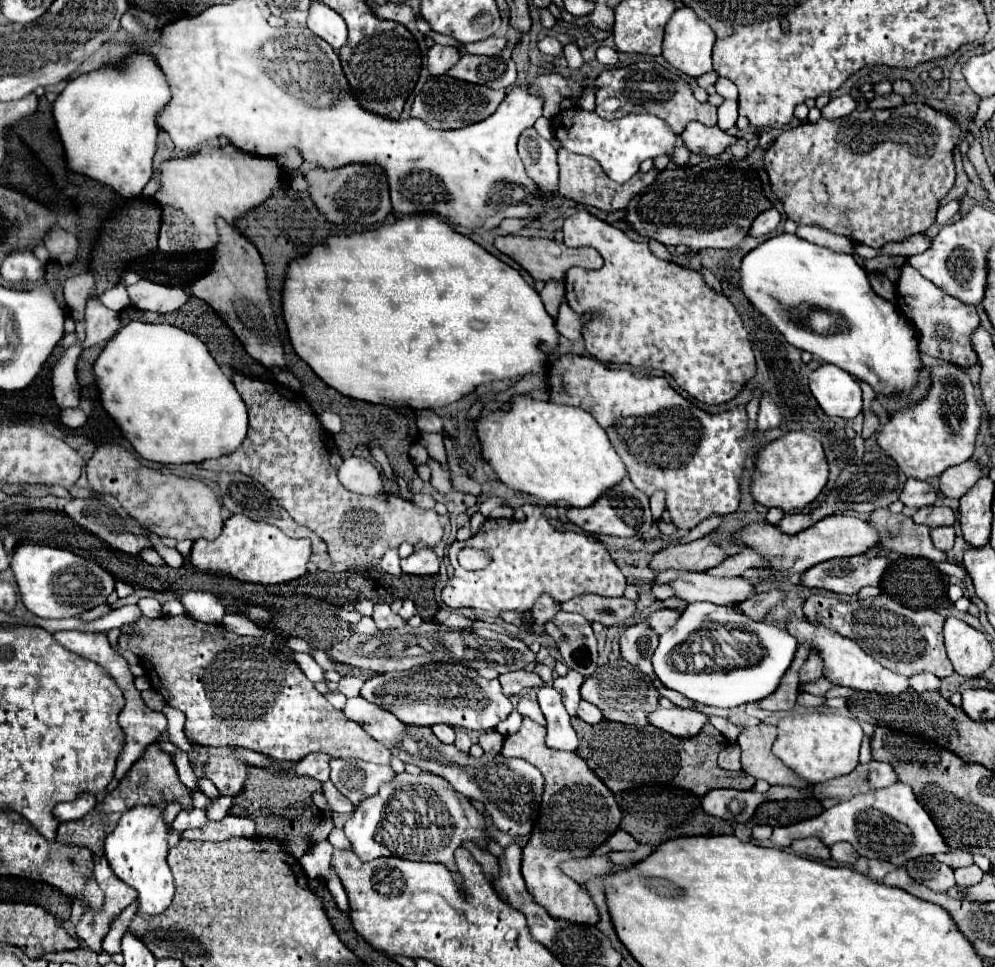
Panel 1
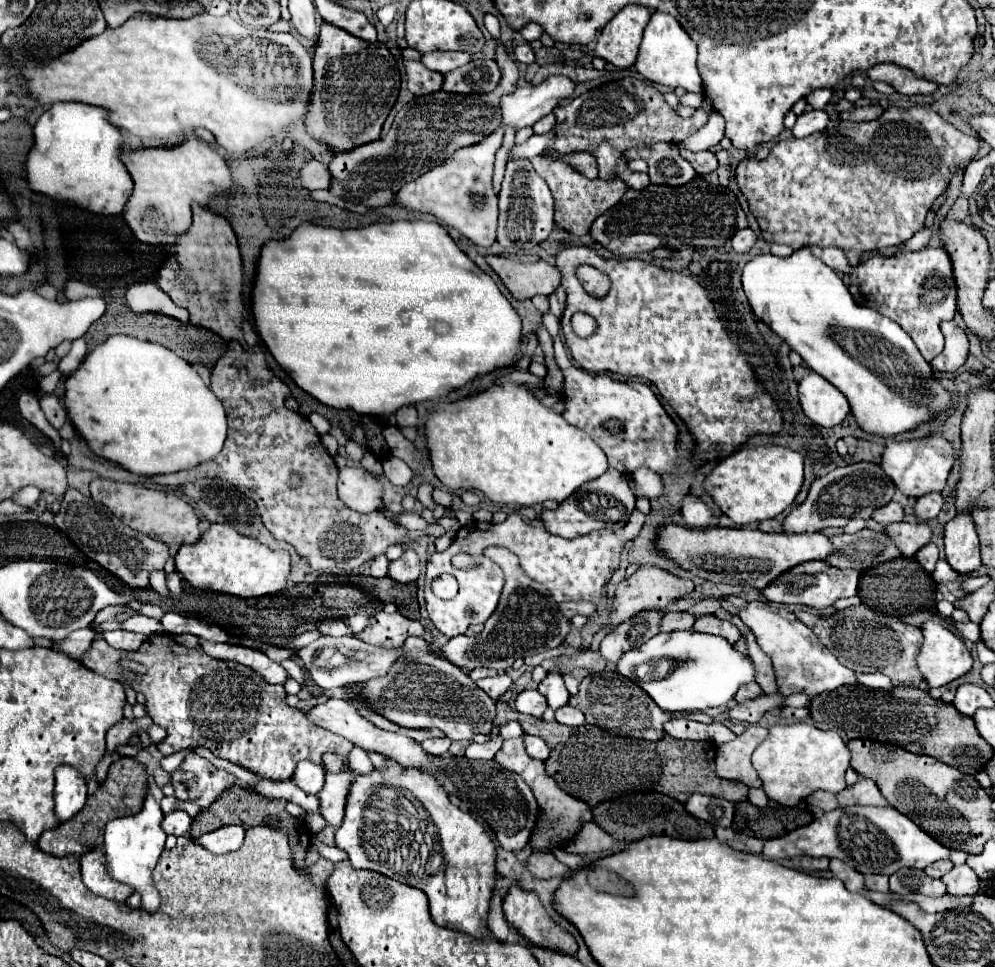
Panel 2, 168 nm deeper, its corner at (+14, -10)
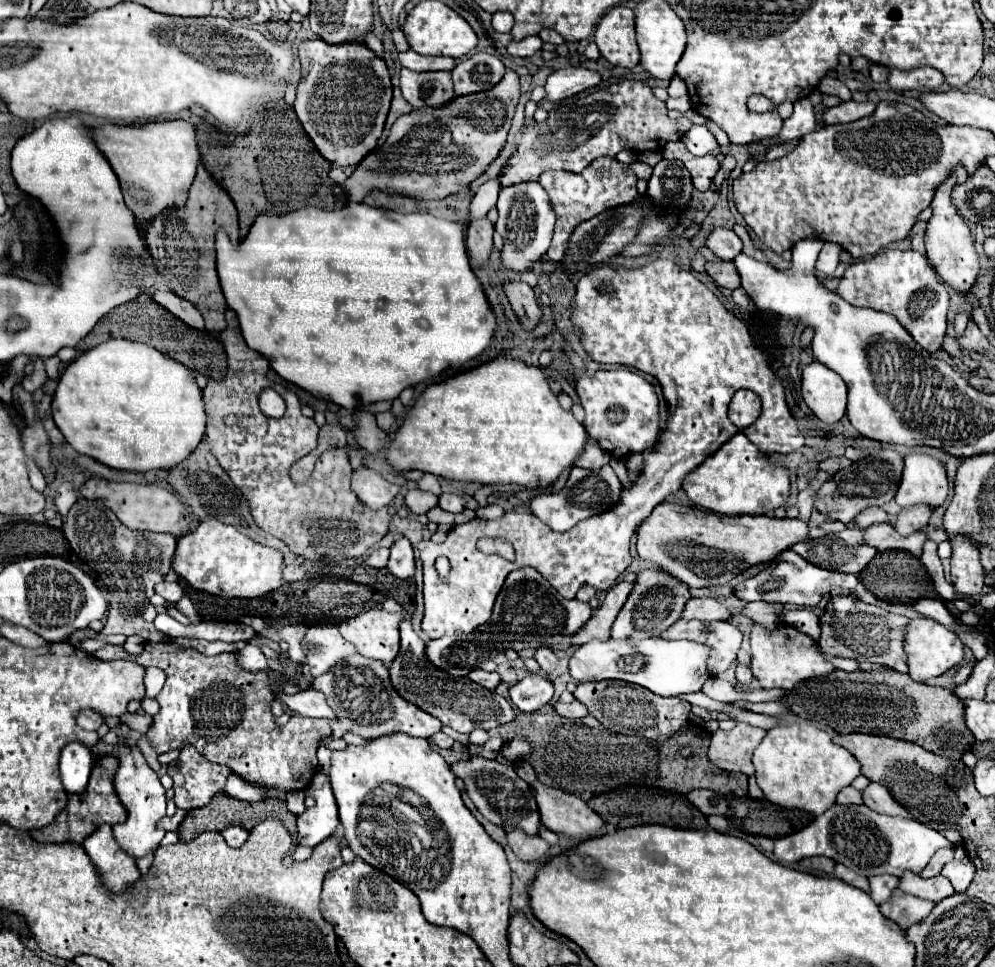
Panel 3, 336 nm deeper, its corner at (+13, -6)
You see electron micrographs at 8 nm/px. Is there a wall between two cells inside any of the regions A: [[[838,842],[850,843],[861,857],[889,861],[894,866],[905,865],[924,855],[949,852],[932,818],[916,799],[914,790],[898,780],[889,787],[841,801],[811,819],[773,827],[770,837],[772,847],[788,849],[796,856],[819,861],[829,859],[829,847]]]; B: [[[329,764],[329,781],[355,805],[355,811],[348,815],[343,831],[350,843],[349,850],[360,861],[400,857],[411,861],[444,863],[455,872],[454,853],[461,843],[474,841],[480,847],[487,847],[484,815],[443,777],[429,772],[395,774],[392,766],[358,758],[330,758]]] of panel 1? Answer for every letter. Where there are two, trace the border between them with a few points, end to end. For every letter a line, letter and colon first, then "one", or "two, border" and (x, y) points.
A: two, border (788, 848), (796, 838), (803, 838), (805, 836), (816, 836), (828, 848)
B: two, border (395, 774), (388, 783), (384, 783), (380, 787), (376, 794), (360, 801), (355, 806)

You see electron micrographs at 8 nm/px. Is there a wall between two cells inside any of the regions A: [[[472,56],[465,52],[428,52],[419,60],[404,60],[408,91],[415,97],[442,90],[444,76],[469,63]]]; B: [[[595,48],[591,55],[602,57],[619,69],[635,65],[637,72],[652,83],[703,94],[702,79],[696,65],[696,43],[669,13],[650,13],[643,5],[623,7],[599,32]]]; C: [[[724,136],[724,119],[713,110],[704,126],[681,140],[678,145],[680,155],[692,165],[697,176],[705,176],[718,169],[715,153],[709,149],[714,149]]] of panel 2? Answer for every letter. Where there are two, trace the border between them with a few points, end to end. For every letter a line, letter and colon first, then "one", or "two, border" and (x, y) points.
A: two, border (418, 60), (429, 70), (441, 72), (444, 75)
B: two, border (651, 13), (642, 32), (634, 61), (635, 64)
C: two, border (679, 146), (681, 145), (691, 151), (708, 151)

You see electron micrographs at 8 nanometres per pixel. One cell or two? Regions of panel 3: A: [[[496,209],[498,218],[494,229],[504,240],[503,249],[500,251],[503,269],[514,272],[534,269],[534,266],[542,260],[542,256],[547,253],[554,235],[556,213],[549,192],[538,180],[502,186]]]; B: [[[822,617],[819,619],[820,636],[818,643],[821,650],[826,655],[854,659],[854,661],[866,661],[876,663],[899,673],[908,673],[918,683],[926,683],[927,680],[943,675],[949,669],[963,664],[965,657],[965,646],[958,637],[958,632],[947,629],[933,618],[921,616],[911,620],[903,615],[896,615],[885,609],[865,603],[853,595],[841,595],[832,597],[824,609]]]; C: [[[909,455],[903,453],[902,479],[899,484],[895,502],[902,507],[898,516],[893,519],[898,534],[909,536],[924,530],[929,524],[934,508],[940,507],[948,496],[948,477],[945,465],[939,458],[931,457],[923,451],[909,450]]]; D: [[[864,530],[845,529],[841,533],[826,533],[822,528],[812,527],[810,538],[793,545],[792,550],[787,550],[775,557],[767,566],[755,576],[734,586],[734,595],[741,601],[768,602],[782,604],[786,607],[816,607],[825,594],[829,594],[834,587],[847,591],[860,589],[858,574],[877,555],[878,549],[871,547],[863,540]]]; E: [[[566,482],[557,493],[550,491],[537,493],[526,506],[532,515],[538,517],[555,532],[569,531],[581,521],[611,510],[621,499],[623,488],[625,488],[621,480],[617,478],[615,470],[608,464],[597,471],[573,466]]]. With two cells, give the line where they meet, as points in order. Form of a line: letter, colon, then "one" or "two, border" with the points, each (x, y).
A: one
B: two, border (911, 620), (906, 626), (904, 634), (904, 650), (908, 672)
C: two, border (902, 508), (917, 503), (926, 503), (933, 508)
D: two, border (791, 550), (794, 550), (813, 564), (841, 572), (852, 572), (857, 576)
E: one

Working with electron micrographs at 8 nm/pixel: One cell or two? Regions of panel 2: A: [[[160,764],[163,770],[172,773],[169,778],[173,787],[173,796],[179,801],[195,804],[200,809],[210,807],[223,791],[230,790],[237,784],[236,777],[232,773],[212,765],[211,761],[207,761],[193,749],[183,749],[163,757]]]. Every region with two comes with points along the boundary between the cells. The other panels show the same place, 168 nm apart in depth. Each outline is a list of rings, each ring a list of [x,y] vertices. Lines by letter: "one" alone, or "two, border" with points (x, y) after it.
A: two, border (193, 752), (190, 752), (170, 772)

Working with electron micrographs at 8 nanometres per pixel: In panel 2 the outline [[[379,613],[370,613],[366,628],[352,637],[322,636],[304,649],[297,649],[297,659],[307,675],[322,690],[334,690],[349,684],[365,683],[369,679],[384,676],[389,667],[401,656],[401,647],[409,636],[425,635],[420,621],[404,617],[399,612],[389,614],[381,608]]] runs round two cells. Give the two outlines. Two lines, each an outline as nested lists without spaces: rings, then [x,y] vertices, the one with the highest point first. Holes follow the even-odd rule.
[[[381,608],[379,613],[370,613],[366,628],[359,631],[355,637],[364,643],[379,647],[379,650],[401,649],[409,636],[425,635],[420,621],[404,617],[399,612],[389,614]]]
[[[322,636],[304,649],[297,650],[297,659],[307,675],[325,691],[347,687],[349,684],[365,683],[369,679],[384,676],[388,673],[389,667],[392,667],[395,660],[401,656],[401,649],[379,650],[379,647],[364,643],[355,636]]]

